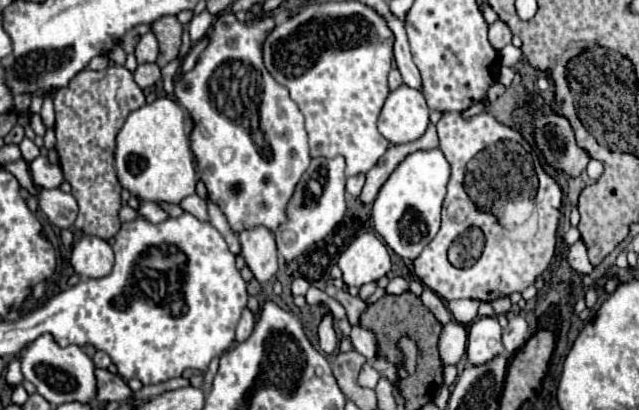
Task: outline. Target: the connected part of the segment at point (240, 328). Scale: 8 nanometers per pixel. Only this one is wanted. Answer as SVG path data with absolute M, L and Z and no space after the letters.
M244 308L244 310L242 310L242 316L240 316L240 322L238 322L238 326L236 326L236 340L238 340L238 342L244 342L244 340L250 336L250 332L252 332L252 328L254 328L254 322L256 322L254 314L252 314L248 308Z

